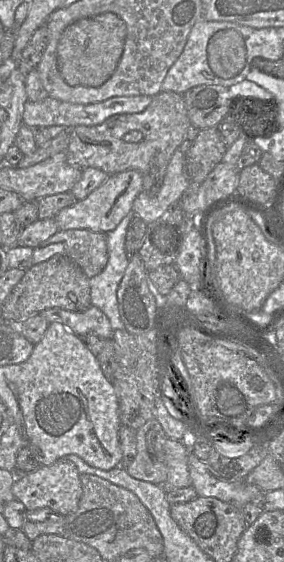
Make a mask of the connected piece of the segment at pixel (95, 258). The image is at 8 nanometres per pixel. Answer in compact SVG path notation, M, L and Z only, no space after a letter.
M87 229L59 230L33 249L32 264L47 261L54 255L70 258L90 279L107 265L107 235Z

